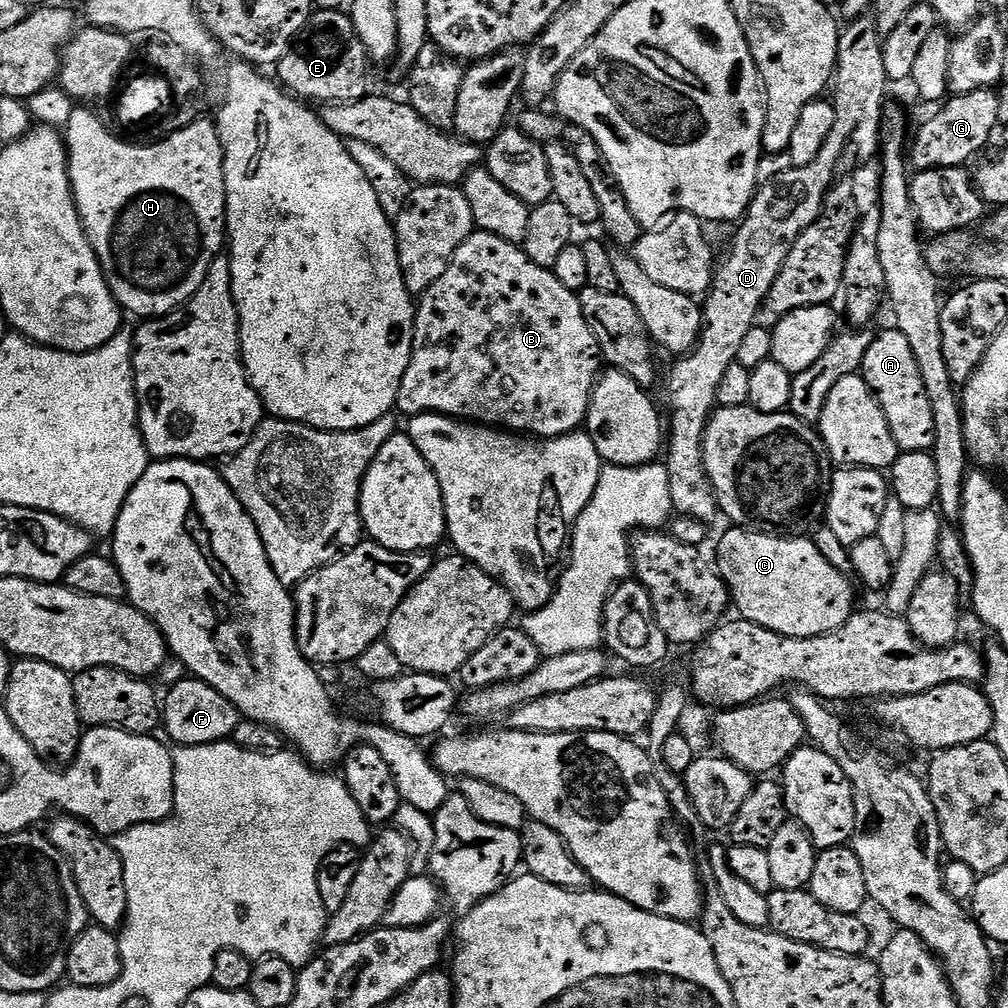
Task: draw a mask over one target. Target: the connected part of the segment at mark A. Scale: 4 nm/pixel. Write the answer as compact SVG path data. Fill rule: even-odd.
M895 330L877 335L864 355L862 375L882 406L882 414L886 414L897 449L900 452L931 452L934 414L930 410L930 398L926 398L926 386L922 386L922 374L918 374L918 362L914 362L914 353L904 335Z

